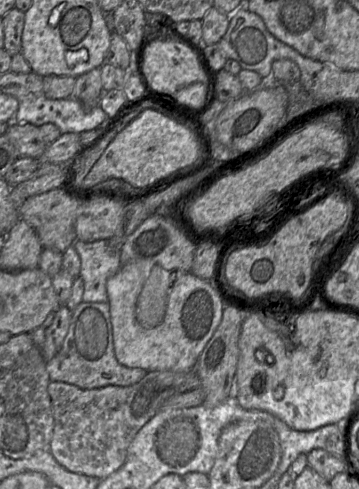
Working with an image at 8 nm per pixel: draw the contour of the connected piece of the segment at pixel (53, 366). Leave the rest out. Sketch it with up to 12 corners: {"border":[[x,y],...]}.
{"border":[[81,302],[53,382],[127,387],[147,371],[114,355],[108,303]]}

